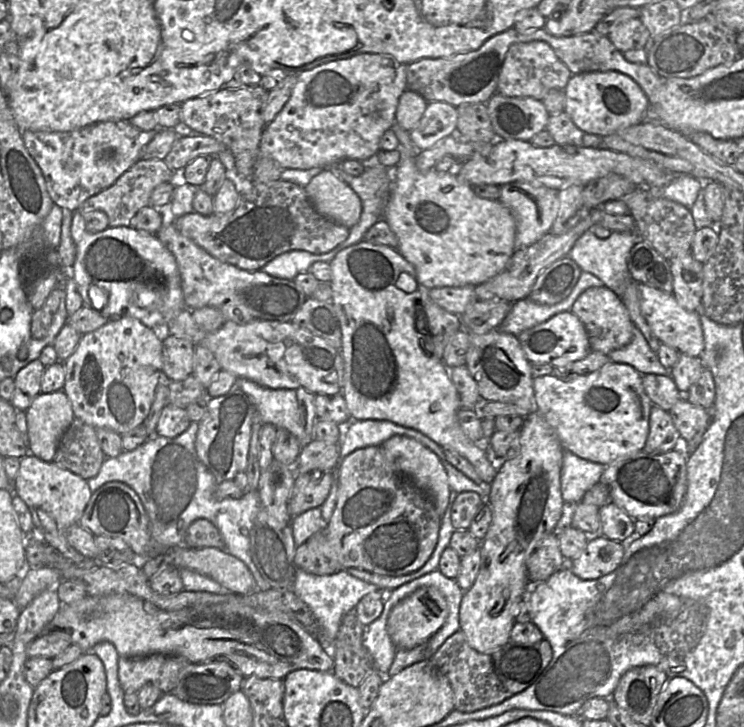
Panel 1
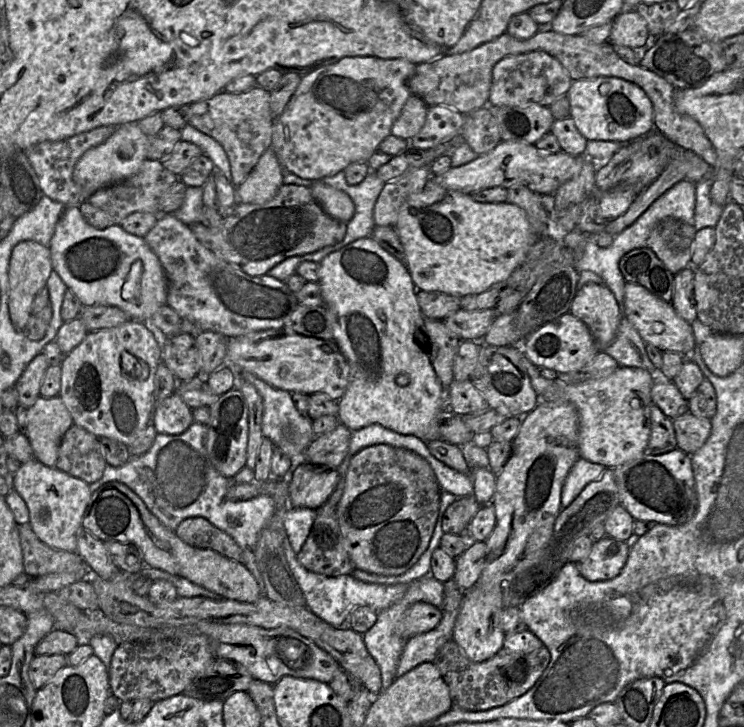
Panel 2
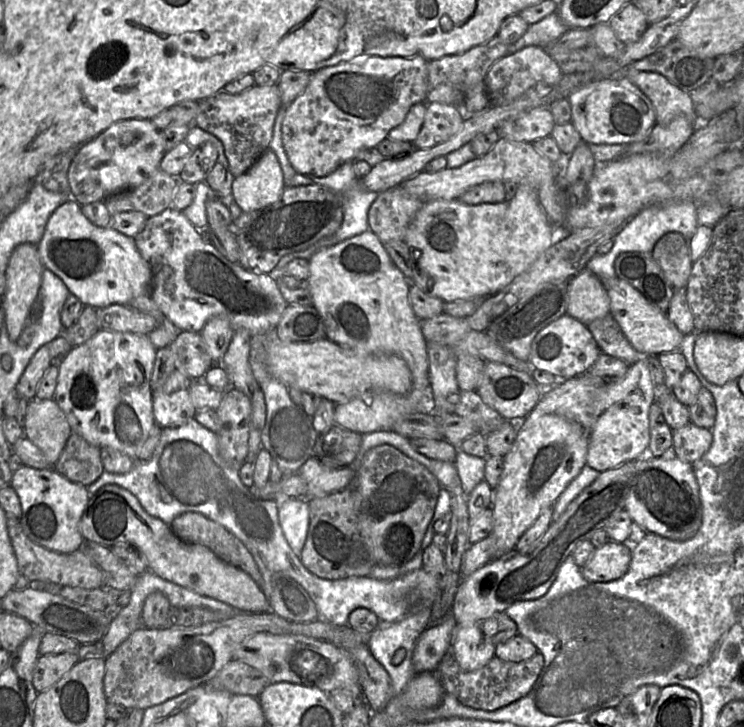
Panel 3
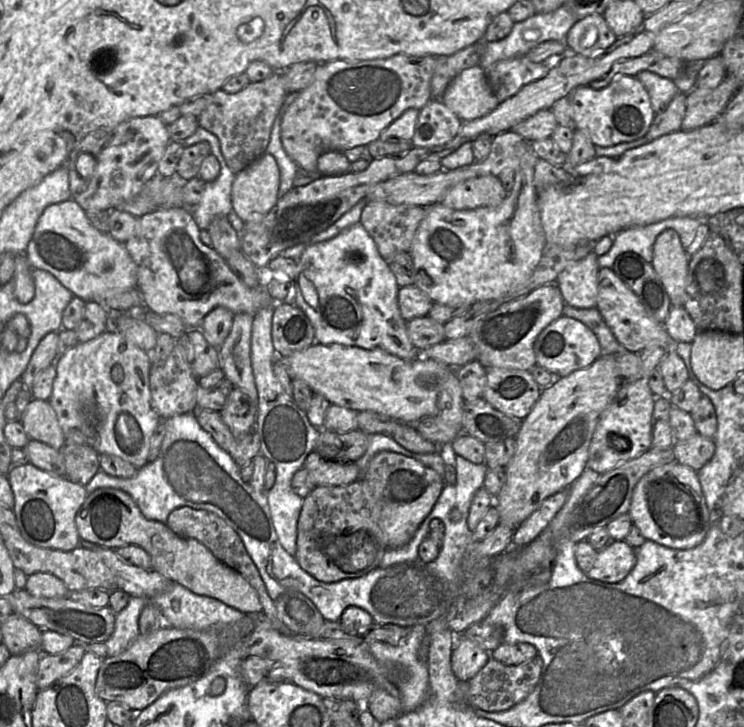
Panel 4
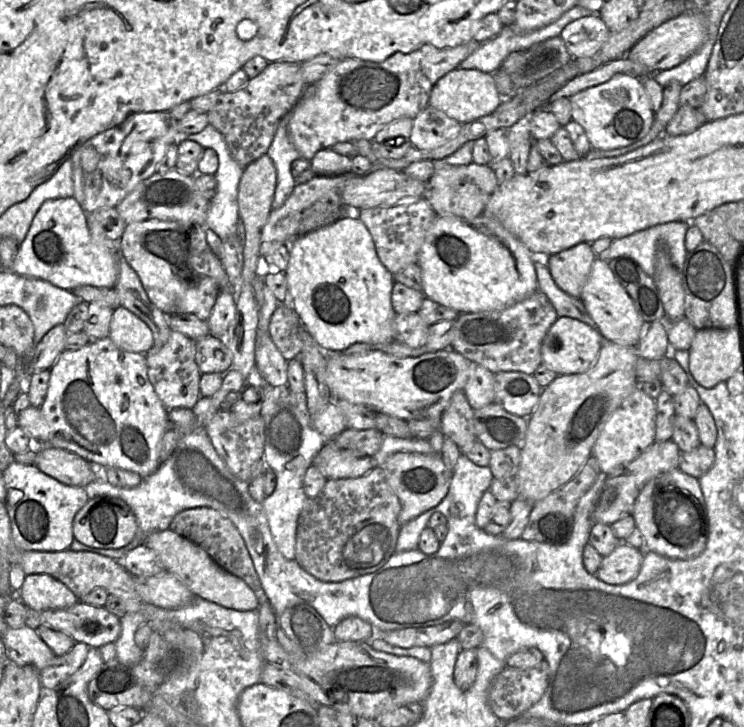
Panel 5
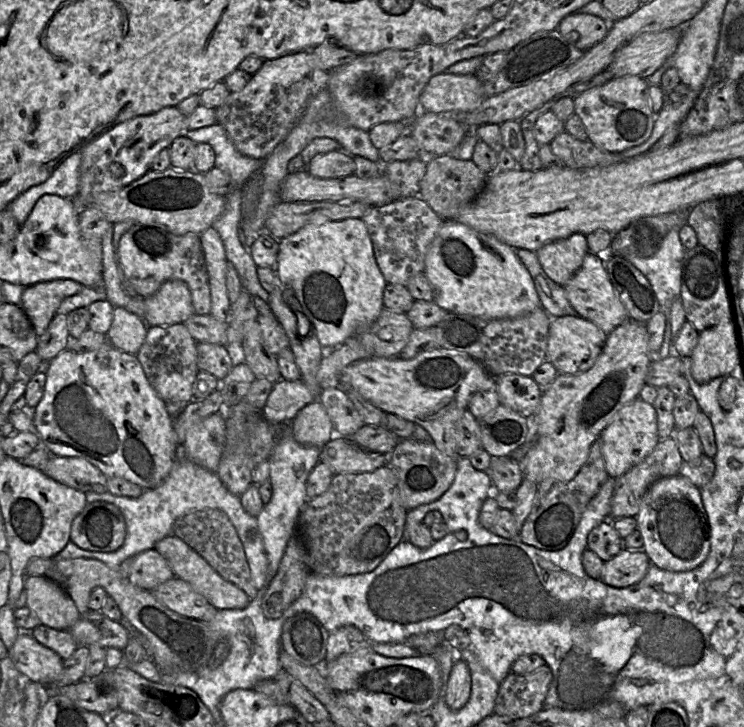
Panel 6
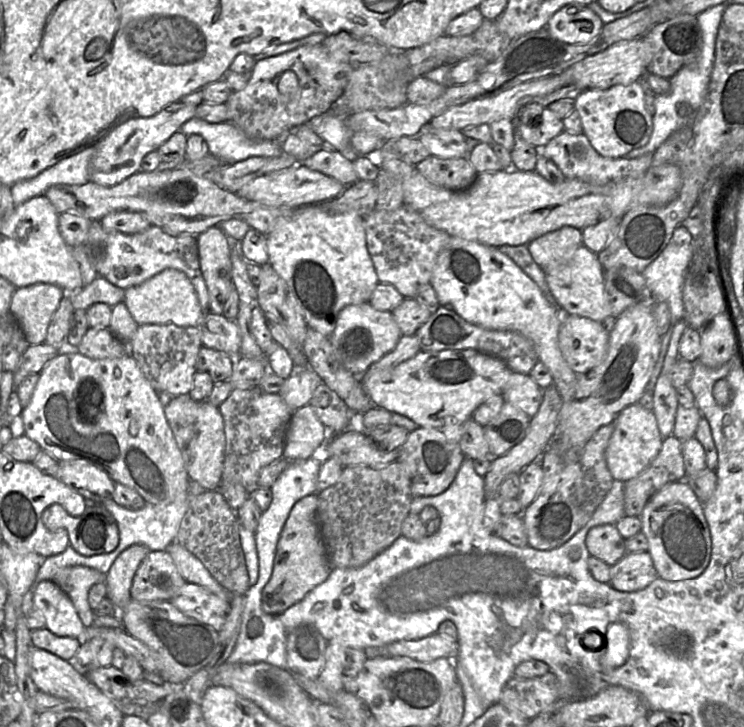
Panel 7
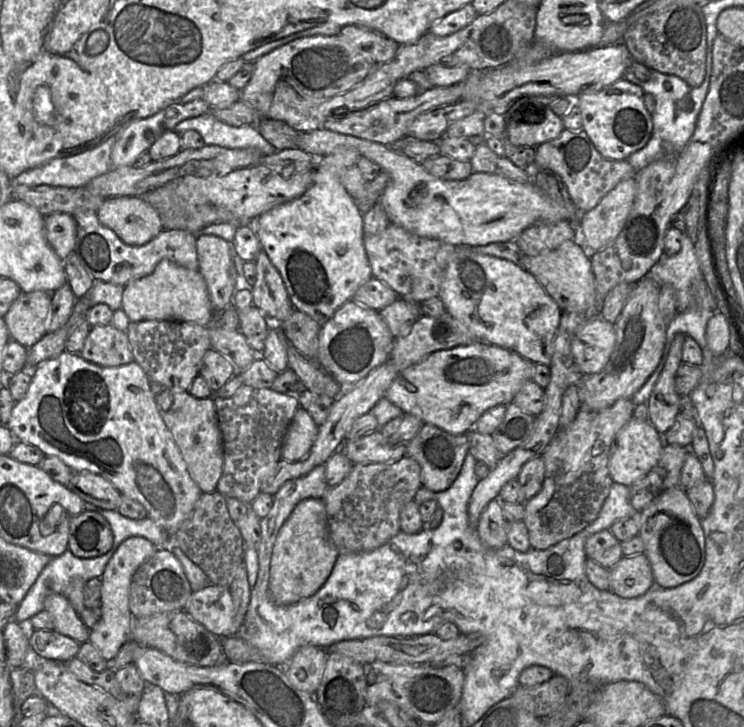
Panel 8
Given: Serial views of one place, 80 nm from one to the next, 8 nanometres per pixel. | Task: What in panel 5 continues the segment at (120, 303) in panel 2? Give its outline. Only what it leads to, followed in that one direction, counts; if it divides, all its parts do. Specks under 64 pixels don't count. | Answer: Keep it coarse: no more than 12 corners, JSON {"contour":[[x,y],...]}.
{"contour":[[74,197],[46,200],[10,270],[113,288],[117,253]]}

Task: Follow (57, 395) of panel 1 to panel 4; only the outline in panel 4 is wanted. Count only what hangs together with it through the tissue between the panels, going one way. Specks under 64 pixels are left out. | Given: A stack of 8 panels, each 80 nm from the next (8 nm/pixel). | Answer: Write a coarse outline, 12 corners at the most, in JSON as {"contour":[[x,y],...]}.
{"contour":[[33,398],[21,423],[32,440],[61,450],[66,439],[48,400]]}

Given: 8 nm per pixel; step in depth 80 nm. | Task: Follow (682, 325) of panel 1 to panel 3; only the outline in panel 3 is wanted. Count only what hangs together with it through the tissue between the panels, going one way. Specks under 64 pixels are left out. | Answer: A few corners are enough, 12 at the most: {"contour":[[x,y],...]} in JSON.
{"contour":[[618,277],[610,315],[642,355],[679,350],[679,329]]}

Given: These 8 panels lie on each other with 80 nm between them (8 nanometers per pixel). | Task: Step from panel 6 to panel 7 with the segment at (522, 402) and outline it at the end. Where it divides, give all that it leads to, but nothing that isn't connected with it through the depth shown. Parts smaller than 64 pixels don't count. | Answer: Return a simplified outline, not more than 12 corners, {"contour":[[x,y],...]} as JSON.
{"contour":[[512,371],[502,396],[532,418],[543,390]]}

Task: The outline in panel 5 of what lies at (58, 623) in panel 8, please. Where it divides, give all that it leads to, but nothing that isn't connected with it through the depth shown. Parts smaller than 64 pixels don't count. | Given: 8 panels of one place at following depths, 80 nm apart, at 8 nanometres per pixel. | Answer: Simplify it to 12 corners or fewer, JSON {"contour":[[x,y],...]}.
{"contour":[[48,574],[26,575],[19,592],[31,612],[79,599]]}

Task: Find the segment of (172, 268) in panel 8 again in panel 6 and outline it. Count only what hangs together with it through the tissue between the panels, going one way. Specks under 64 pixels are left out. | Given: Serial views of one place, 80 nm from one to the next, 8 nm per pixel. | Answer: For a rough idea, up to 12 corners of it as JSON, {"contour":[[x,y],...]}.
{"contour":[[170,280],[146,298],[147,326],[183,324],[191,292]]}

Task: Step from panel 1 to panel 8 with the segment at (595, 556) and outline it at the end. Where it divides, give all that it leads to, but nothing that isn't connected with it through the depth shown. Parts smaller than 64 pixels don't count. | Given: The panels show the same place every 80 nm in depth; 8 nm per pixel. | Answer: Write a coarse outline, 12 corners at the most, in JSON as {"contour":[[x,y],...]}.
{"contour":[[645,554],[623,556],[610,569],[610,590],[639,597],[653,584]]}

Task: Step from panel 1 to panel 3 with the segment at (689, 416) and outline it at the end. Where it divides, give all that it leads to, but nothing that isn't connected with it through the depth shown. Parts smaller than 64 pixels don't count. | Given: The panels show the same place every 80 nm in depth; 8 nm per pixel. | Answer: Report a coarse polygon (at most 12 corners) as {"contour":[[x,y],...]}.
{"contour":[[673,430],[674,454],[690,464],[710,449],[712,430]]}

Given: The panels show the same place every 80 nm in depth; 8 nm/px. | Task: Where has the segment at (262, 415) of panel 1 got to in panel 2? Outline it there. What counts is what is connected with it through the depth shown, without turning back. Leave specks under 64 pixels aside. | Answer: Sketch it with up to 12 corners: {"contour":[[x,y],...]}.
{"contour":[[249,372],[263,399],[262,432],[294,461],[316,437],[291,392]]}

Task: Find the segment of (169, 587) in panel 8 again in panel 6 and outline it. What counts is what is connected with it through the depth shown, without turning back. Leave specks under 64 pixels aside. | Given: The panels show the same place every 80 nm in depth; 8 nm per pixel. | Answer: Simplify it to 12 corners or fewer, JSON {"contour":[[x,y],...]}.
{"contour":[[154,548],[132,557],[129,580],[153,591],[174,576]]}

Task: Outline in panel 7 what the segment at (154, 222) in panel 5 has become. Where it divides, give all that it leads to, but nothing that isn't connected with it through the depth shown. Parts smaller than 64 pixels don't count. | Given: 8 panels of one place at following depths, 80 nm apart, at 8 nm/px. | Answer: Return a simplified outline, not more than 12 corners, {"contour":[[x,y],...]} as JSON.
{"contour":[[92,221],[84,245],[97,274],[123,290],[168,268],[209,293],[197,236],[136,234]]}

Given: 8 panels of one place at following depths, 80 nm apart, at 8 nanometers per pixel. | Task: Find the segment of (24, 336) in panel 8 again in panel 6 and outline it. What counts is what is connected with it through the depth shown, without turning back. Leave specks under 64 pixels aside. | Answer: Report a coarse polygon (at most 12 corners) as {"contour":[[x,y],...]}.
{"contour":[[70,279],[25,287],[20,305],[38,337],[62,301],[84,288]]}

